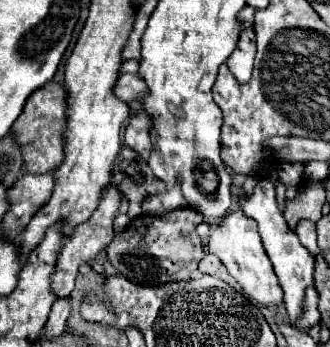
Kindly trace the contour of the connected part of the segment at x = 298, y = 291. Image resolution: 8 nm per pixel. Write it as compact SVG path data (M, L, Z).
M260 179L258 185L254 187L254 193L242 201L242 211L258 221L260 237L264 243L264 249L274 265L274 271L280 279L280 285L284 289L284 307L290 325L300 321L304 315L304 291L306 287L314 285L314 255L304 249L304 245L298 241L296 233L288 229L286 219L278 209L274 209L274 183L268 179Z

